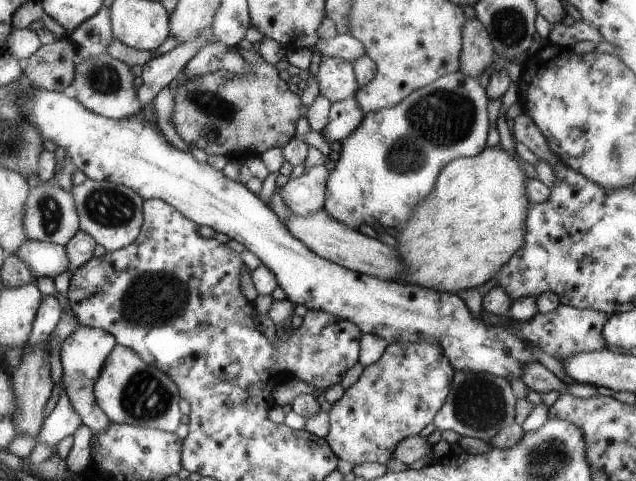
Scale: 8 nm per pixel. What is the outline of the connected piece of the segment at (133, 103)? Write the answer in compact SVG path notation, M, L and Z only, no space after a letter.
M106 53L87 61L77 62L71 86L75 89L75 100L81 102L87 110L109 119L131 118L141 108L142 102L138 100L138 91L133 86L131 68Z

